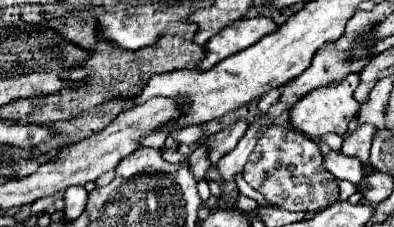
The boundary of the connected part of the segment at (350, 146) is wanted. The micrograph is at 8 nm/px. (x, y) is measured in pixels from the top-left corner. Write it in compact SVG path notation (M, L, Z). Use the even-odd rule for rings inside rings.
M358 125L354 133L344 133L342 135L342 153L344 155L352 155L360 161L366 161L370 155L370 145L372 145L372 137L374 137L374 129L370 125Z

